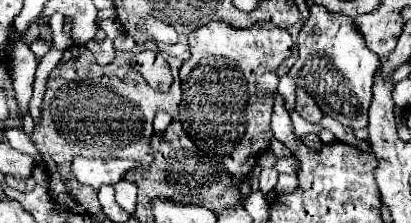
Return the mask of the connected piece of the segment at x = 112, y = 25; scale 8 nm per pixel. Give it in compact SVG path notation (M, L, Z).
M104 19L104 21L98 21L98 27L100 27L102 31L106 31L106 37L110 37L110 39L114 39L116 35L122 33L122 25L120 25L118 19Z

